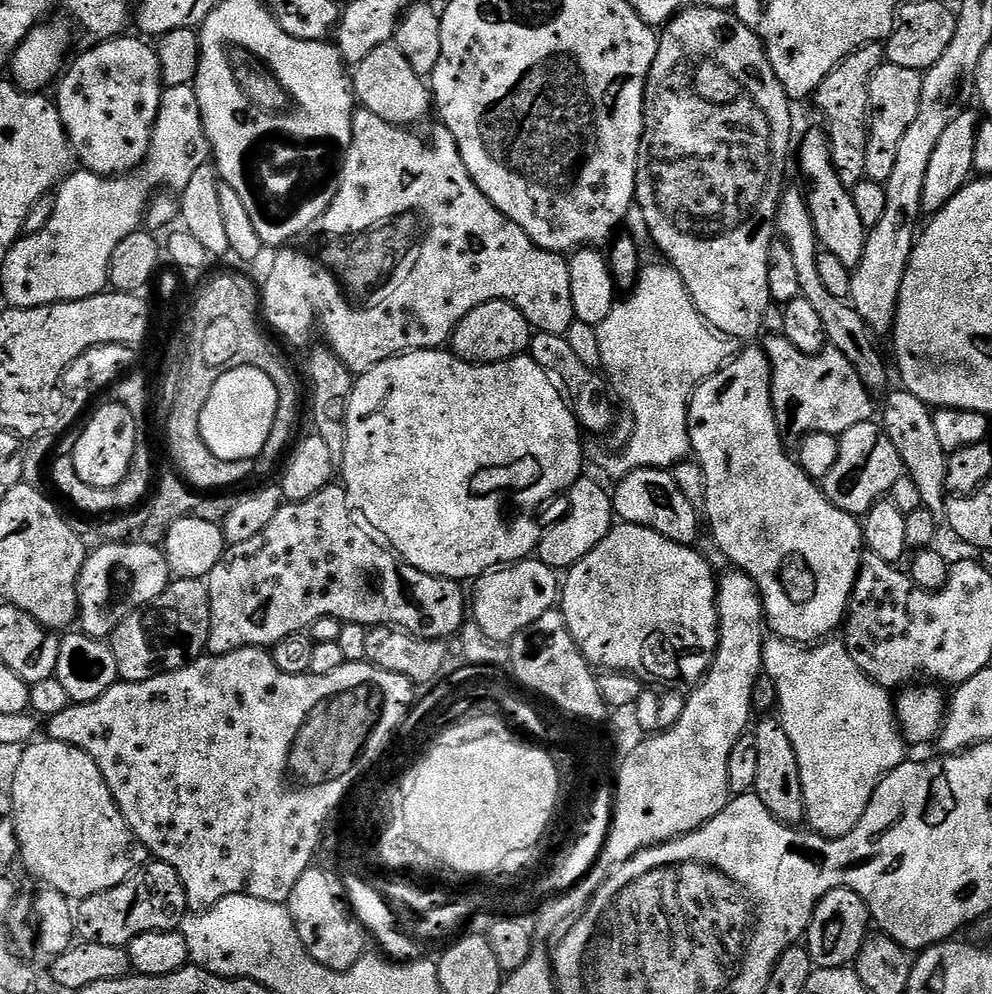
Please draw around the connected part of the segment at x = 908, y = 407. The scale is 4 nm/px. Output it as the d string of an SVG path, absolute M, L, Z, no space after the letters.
M897 389L886 400L882 426L902 458L905 473L911 478L918 489L921 507L932 513L938 526L945 525L945 506L948 501L948 491L945 486L948 453L942 450L935 434L933 411L929 405L922 402L916 395L904 389Z

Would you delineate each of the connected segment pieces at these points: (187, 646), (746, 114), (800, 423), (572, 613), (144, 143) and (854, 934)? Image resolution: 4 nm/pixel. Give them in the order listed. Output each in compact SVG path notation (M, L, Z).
M173 579L152 603L121 615L110 643L124 682L142 682L184 668L205 655L210 634L210 600L204 580Z
M685 7L663 25L656 45L654 66L648 75L644 91L644 133L638 154L636 171L636 204L638 212L644 215L644 224L652 235L654 243L660 247L665 261L680 275L694 306L717 332L735 338L737 341L750 342L760 332L764 315L772 300L770 286L766 279L766 265L770 246L777 231L776 215L780 213L780 197L784 195L786 181L784 171L788 168L788 147L792 144L792 108L788 91L778 82L770 66L768 52L759 36L755 36L737 18L735 11L723 12L717 8Z
M776 334L762 344L772 367L772 405L776 421L785 437L803 438L812 432L842 435L850 426L872 420L873 393L858 378L858 370L850 366L846 354L826 346L816 356L802 354L794 342Z
M620 522L608 531L606 538L602 538L602 542L598 542L598 546L594 546L594 550L590 550L590 554L586 554L586 558L582 558L575 566L567 569L565 576L568 577L563 577L562 591L558 604L564 613L566 627L570 630L578 650L593 669L628 672L631 676L638 677L640 681L648 686L668 686L676 682L672 680L680 680L683 676L703 677L708 667L712 665L712 660L716 656L716 647L720 641L720 615L716 605L718 576L717 573L712 573L712 568L708 565L707 558L699 556L695 552L696 550L695 547L674 542L646 526Z
M125 34L93 43L89 52L82 53L72 65L67 65L58 80L60 89L54 95L54 103L72 146L73 157L83 171L99 176L122 176L136 171L148 153L152 127L158 118L162 81L156 51L147 39L132 35Z
M835 888L818 902L806 933L806 947L816 968L847 968L870 935L870 913L866 902L854 890Z

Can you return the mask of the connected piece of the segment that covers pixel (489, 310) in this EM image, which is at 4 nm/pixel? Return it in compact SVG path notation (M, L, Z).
M495 300L470 310L470 314L460 320L460 325L452 331L450 351L468 364L497 364L525 355L531 349L533 335L533 326L522 310L505 300Z

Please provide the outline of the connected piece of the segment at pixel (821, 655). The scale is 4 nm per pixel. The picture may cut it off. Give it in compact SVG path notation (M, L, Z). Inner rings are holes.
M779 638L765 639L762 672L776 687L776 696L780 699L778 719L797 754L807 827L825 840L837 840L850 834L850 830L858 826L862 814L866 814L866 806L870 806L870 798L880 785L880 779L906 759L906 741L900 732L896 705L889 689L878 686L869 676L862 674L858 662L850 658L847 646L836 638L811 646Z

